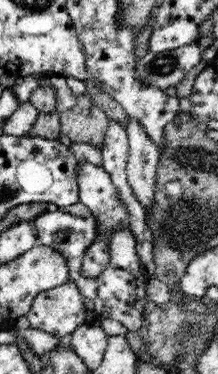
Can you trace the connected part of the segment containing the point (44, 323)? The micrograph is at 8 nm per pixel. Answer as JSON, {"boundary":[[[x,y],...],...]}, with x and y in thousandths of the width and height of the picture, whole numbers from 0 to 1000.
{"boundary":[[[317,749],[298,762],[188,778],[119,848],[142,877],[280,904],[330,893],[431,837],[431,816],[390,802],[358,767]]]}

